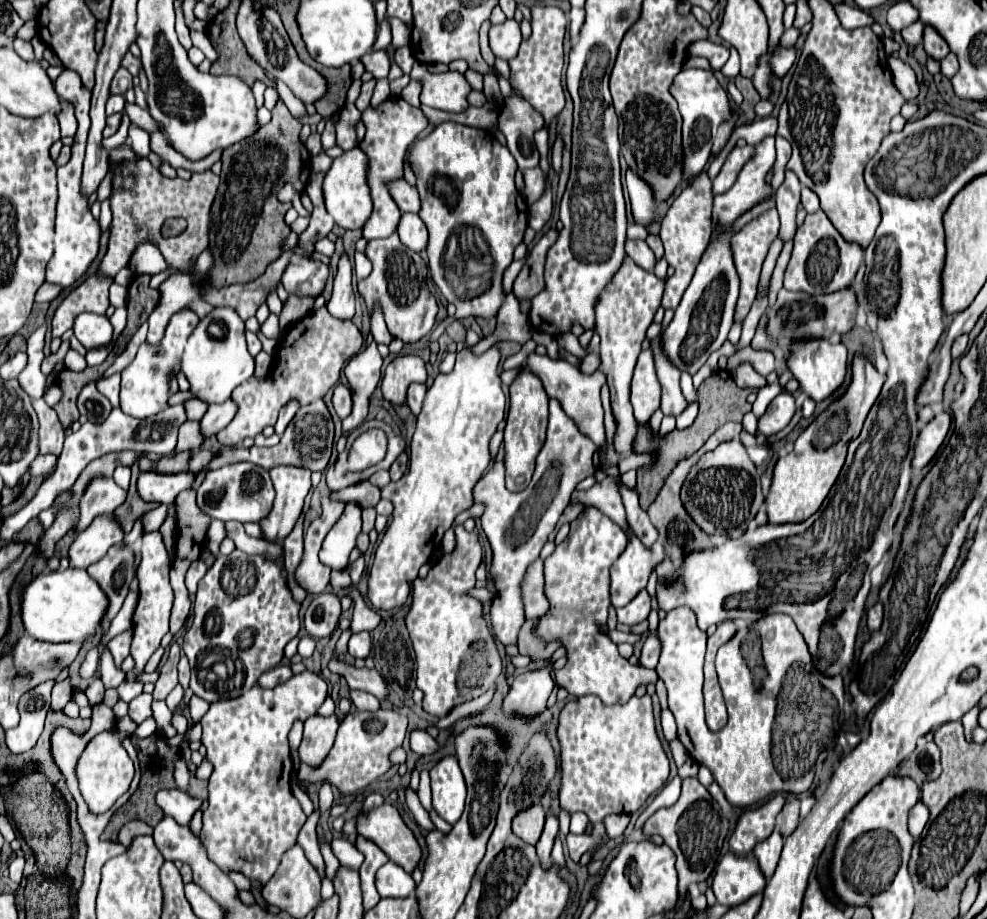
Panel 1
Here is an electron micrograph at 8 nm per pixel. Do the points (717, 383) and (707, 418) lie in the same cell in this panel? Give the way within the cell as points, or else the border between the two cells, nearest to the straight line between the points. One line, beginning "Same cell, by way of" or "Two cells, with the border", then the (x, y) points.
Same cell, by way of (710, 415)

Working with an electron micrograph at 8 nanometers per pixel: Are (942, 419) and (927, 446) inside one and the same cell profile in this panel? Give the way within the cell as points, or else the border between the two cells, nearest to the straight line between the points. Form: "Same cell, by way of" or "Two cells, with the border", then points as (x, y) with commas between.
Same cell, by way of (929, 432)

